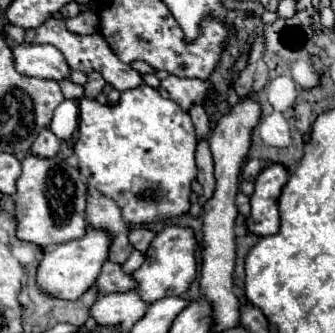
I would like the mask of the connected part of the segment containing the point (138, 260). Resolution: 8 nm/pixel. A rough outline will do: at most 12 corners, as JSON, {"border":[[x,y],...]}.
{"border":[[134,250],[128,262],[124,262],[124,270],[134,272],[144,264],[146,254]]}

